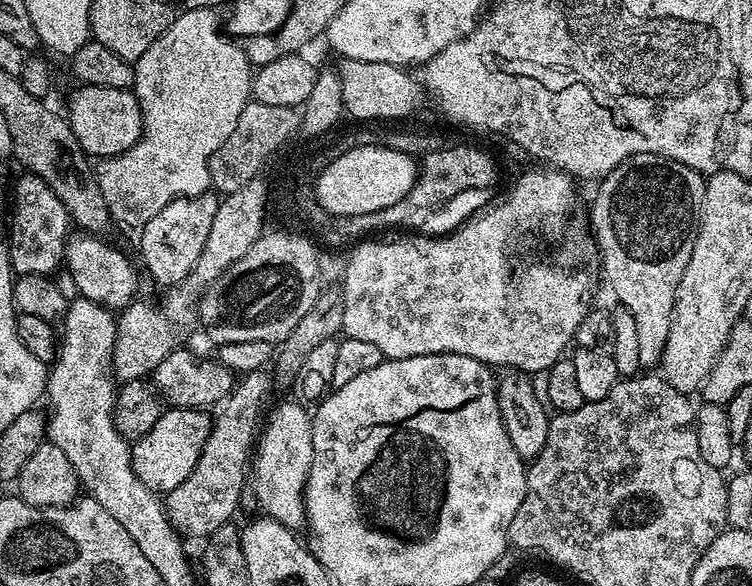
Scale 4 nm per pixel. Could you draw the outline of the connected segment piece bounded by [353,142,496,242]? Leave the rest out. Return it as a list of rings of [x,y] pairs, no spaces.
[[[452,142],[448,149],[437,150],[434,153],[426,154],[419,161],[416,181],[410,190],[410,194],[406,194],[406,198],[402,198],[402,202],[394,202],[394,206],[386,206],[386,210],[374,210],[370,214],[354,214],[356,219],[355,241],[360,242],[365,238],[371,237],[373,234],[380,234],[383,228],[392,228],[395,224],[407,225],[410,221],[411,214],[418,209],[437,208],[447,202],[448,199],[454,198],[456,194],[465,193],[466,190],[482,190],[483,188],[495,189],[496,186],[496,160],[488,152],[483,152],[480,148],[475,148],[472,144],[458,144]]]

